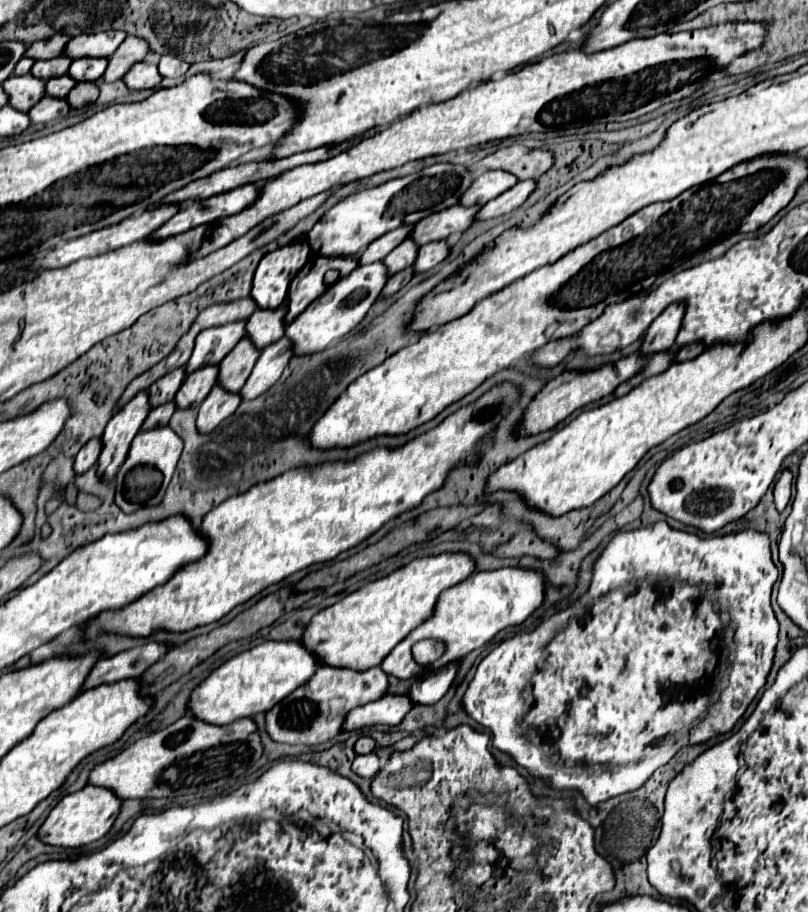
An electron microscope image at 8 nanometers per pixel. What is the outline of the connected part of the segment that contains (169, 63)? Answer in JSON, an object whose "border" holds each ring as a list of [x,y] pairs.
{"border":[[[163,56],[159,60],[159,74],[165,78],[179,78],[187,72],[189,64],[185,64],[183,60],[175,58],[175,56]]]}

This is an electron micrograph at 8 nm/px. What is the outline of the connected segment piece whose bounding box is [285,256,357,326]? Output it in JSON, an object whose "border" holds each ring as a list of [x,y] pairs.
{"border":[[[315,256],[299,270],[299,274],[293,278],[287,294],[287,314],[285,314],[285,326],[295,320],[299,312],[303,312],[313,300],[317,300],[327,286],[323,284],[323,276],[327,270],[337,270],[341,276],[347,276],[351,270],[357,268],[355,256],[343,256],[343,258],[327,258],[327,256]]]}

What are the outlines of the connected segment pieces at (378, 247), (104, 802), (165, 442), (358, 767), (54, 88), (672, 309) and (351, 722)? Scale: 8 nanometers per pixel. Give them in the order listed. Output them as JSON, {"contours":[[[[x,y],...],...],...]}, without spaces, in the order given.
{"contours":[[[[401,226],[399,230],[391,230],[391,234],[371,242],[371,246],[367,246],[367,250],[359,256],[359,266],[371,264],[375,260],[383,260],[395,246],[399,246],[409,236],[409,232],[411,232],[409,226]]],[[[87,784],[85,788],[61,798],[61,802],[51,810],[51,814],[47,816],[47,820],[39,828],[39,838],[45,844],[65,846],[65,848],[77,848],[77,846],[89,844],[93,840],[99,840],[115,824],[115,820],[121,812],[121,804],[123,804],[123,800],[115,792],[111,792],[109,788]]],[[[155,428],[149,432],[139,432],[129,448],[127,460],[123,462],[117,480],[115,480],[115,502],[123,512],[135,512],[143,506],[159,504],[165,496],[165,490],[173,478],[175,466],[183,450],[183,440],[169,428]]],[[[371,752],[367,756],[355,756],[355,760],[353,760],[353,772],[359,774],[361,778],[371,778],[379,768],[381,768],[381,762],[375,752]]],[[[63,74],[63,76],[59,76],[59,78],[47,80],[47,84],[45,84],[45,94],[47,94],[47,96],[55,96],[55,98],[65,98],[73,86],[75,86],[75,80],[69,78],[69,74]]],[[[675,302],[675,306],[667,306],[667,310],[651,322],[645,342],[641,346],[643,354],[657,354],[669,350],[669,346],[675,344],[681,322],[683,322],[683,304]]],[[[387,694],[371,704],[351,710],[351,714],[347,714],[347,720],[343,724],[343,730],[357,730],[357,728],[375,726],[375,724],[397,726],[405,720],[405,716],[409,714],[409,710],[413,706],[415,704],[411,702],[411,698],[407,694],[405,696]]]]}

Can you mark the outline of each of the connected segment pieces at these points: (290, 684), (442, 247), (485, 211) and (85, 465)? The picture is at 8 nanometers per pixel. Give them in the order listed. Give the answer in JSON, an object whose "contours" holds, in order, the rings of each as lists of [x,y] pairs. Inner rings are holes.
{"contours":[[[[269,640],[247,652],[241,652],[213,670],[191,694],[189,708],[193,716],[211,724],[231,724],[243,716],[255,716],[271,710],[285,696],[303,686],[323,662],[309,652],[301,640]]],[[[431,242],[425,246],[419,246],[417,258],[413,262],[413,270],[419,272],[427,272],[433,266],[437,266],[441,260],[445,260],[445,256],[449,254],[449,246],[445,242]]],[[[535,180],[517,182],[511,190],[499,194],[499,198],[493,198],[485,206],[481,206],[479,218],[475,218],[475,220],[489,220],[489,218],[497,218],[497,216],[509,214],[513,208],[521,206],[527,200],[527,196],[533,192],[533,188],[535,188]]],[[[91,438],[81,450],[79,454],[75,456],[75,462],[73,462],[73,470],[75,474],[85,474],[89,468],[93,468],[97,464],[97,458],[99,458],[99,452],[101,452],[101,440],[99,438]]]]}

